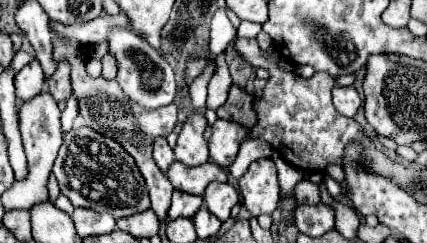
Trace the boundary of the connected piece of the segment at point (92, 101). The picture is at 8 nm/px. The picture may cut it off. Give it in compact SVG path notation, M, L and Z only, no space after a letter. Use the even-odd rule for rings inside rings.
M54 37L54 59L60 61L64 57L70 59L72 65L72 89L74 95L80 101L80 115L84 117L86 125L92 127L94 131L100 131L112 139L116 139L136 161L148 193L150 193L150 201L152 201L152 209L158 215L158 219L162 223L168 221L168 209L170 209L170 201L172 201L172 193L174 187L170 185L170 181L166 179L166 175L156 167L154 159L152 159L152 143L158 135L170 135L174 125L176 125L176 105L168 105L168 107L160 107L156 111L144 111L142 107L136 107L134 103L128 103L128 99L124 99L124 93L120 91L116 81L104 81L102 77L98 79L90 79L86 75L86 67L84 61L80 61L78 57L78 47L80 43L72 43L68 39L56 39Z

